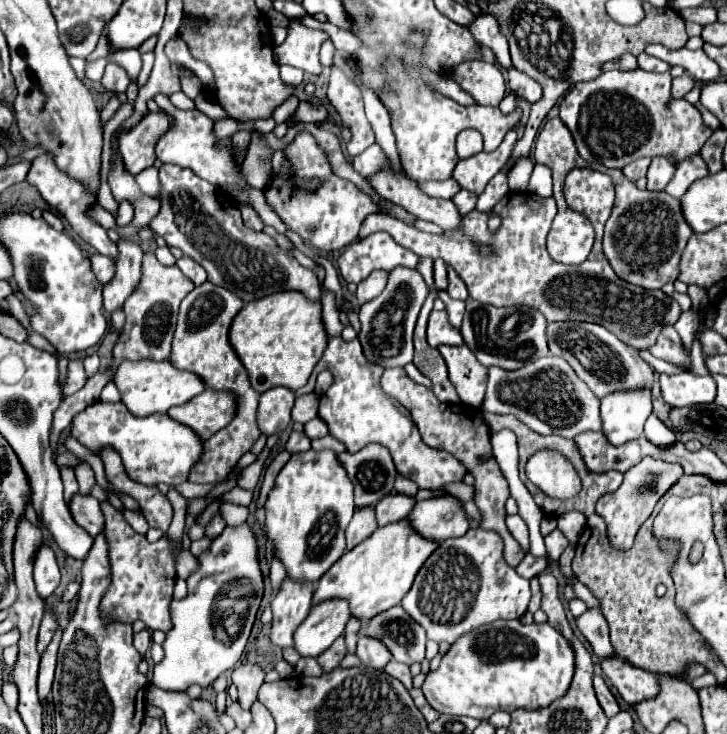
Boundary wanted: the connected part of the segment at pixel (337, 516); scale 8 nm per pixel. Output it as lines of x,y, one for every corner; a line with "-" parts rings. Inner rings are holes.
330,448
326,450
306,450
292,454
286,466
276,478
276,486
266,502
266,528
270,542
278,548
278,556
286,566
286,576
296,582
318,582
320,576
346,552
344,530
354,514
354,488
352,480
344,472
338,454

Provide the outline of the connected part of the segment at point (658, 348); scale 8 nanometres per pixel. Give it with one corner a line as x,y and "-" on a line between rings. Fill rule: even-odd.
666,326
662,330
662,334
658,336
656,344
650,348
652,356
668,360
670,364
688,364
690,366
690,354
688,350
682,346
682,340
678,336
678,332
674,330
674,326

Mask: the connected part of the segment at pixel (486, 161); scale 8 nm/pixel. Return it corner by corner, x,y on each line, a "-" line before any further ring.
510,130
494,152
480,152
460,160
452,172
452,178
460,184
460,188
482,194
486,184
504,168
504,164
508,164
516,140
516,130

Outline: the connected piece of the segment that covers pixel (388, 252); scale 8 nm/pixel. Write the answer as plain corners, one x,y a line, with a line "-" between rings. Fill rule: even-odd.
386,232
372,234
350,244
338,258
338,270
346,282
362,282
374,270
392,270
396,266
416,268
418,256
398,246

